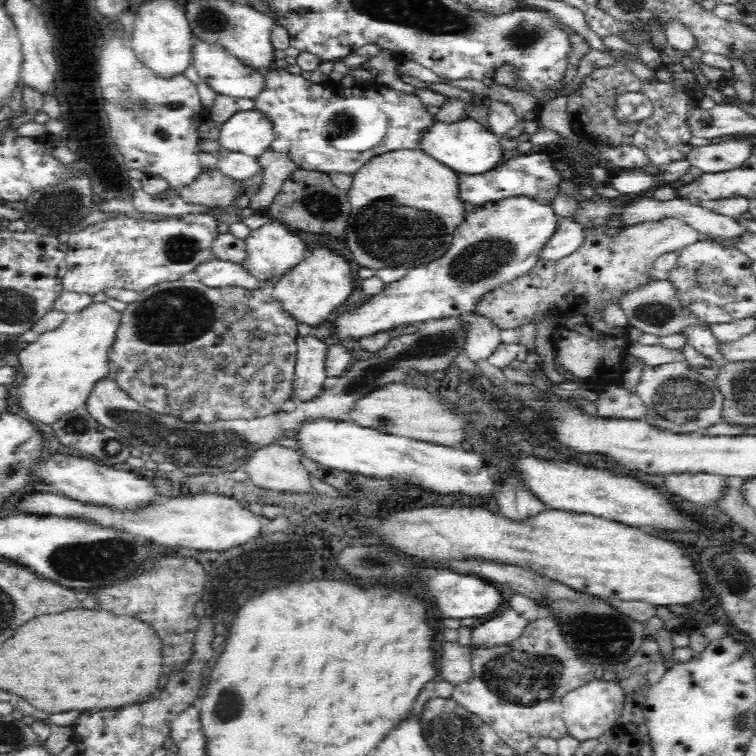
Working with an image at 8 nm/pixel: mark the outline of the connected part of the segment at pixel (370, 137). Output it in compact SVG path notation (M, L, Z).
M286 69L268 71L262 79L264 85L258 96L253 98L253 109L270 119L274 129L270 147L276 153L284 154L300 170L354 176L362 166L385 152L421 149L423 134L436 123L435 116L428 113L420 97L387 88L386 84L378 84L378 80L346 89L335 84L314 84Z

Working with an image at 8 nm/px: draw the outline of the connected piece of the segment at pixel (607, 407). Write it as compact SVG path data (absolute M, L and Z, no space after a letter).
M612 384L600 392L596 414L601 419L640 419L644 417L644 404L637 394Z

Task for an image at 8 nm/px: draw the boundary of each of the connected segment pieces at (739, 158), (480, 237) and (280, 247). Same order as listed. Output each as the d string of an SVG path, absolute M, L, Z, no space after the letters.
M725 139L721 143L694 146L687 159L704 173L715 173L740 166L751 155L752 143L746 140Z
M508 196L500 200L494 200L494 202L486 202L484 204L476 205L472 211L465 212L465 218L461 222L456 232L454 232L454 238L451 242L450 248L444 253L444 256L438 257L438 260L425 264L418 268L410 268L410 270L400 279L388 284L384 283L384 288L378 292L378 294L372 294L368 296L360 306L352 308L352 310L344 310L332 324L332 330L330 330L330 336L334 340L362 340L367 336L377 335L379 332L389 332L394 328L403 328L410 325L421 325L428 321L436 321L446 317L461 316L464 313L472 313L477 304L482 300L482 297L497 288L503 287L505 284L510 284L515 280L518 280L521 276L526 276L532 269L535 268L536 263L542 258L543 250L550 242L552 235L558 230L558 216L554 212L552 203L541 202L534 200L527 196Z
M274 220L251 230L245 241L248 256L243 263L258 278L282 276L306 256L307 246L298 232Z

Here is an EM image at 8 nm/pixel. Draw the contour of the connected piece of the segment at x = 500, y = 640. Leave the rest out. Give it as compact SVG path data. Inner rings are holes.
M502 607L500 614L486 620L484 624L473 628L471 637L473 644L510 644L523 633L526 625L530 623L525 615L520 614L515 608Z

